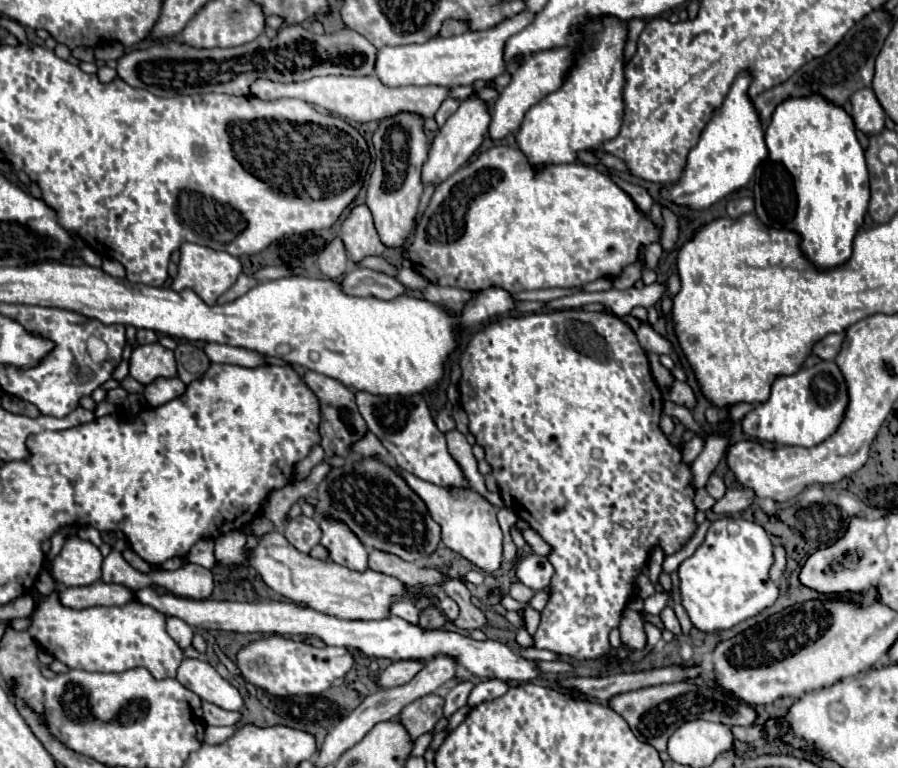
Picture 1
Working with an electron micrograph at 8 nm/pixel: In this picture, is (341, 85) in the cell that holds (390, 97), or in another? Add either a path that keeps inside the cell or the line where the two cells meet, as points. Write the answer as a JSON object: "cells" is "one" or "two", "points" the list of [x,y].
{"cells":"one","points":[[367,98]]}

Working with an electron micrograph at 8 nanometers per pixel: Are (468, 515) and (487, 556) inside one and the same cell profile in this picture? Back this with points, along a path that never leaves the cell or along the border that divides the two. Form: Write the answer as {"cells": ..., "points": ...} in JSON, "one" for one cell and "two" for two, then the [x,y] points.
{"cells":"one","points":[[482,536]]}

